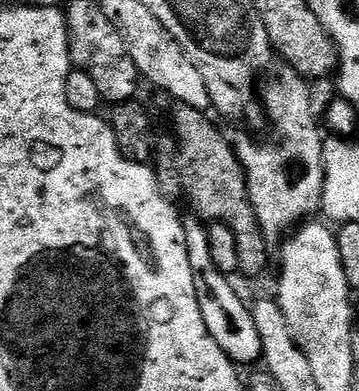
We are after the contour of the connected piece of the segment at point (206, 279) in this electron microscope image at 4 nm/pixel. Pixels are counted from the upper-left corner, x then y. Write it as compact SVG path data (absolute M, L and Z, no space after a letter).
M195 216L183 219L184 235L186 236L186 252L190 256L190 273L194 275L194 296L198 296L198 308L202 308L202 320L206 320L206 332L214 336L214 344L226 352L226 356L237 364L243 362L257 362L262 358L262 340L258 337L258 328L254 328L254 318L249 303L243 302L236 295L236 290L231 286L229 275L218 272L218 267L210 257L210 236L207 225Z

